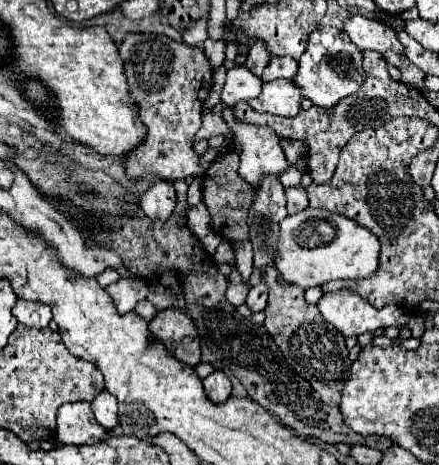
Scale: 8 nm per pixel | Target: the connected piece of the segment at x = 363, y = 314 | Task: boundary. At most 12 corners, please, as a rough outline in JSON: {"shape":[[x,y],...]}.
{"shape":[[352,290],[322,294],[322,316],[344,336],[406,324],[400,306],[372,308]]}

